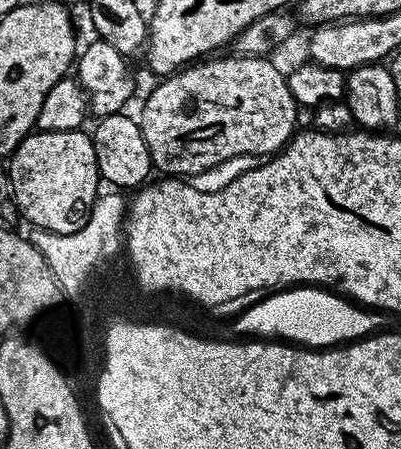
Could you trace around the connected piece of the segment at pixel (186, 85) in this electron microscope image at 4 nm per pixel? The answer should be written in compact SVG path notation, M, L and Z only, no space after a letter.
M211 56L196 61L178 72L164 77L160 86L151 90L143 102L143 115L137 121L149 148L152 167L167 176L191 176L203 174L230 158L242 154L274 156L286 147L296 133L295 121L301 113L293 92L289 92L287 74L279 71L266 57L244 58Z

